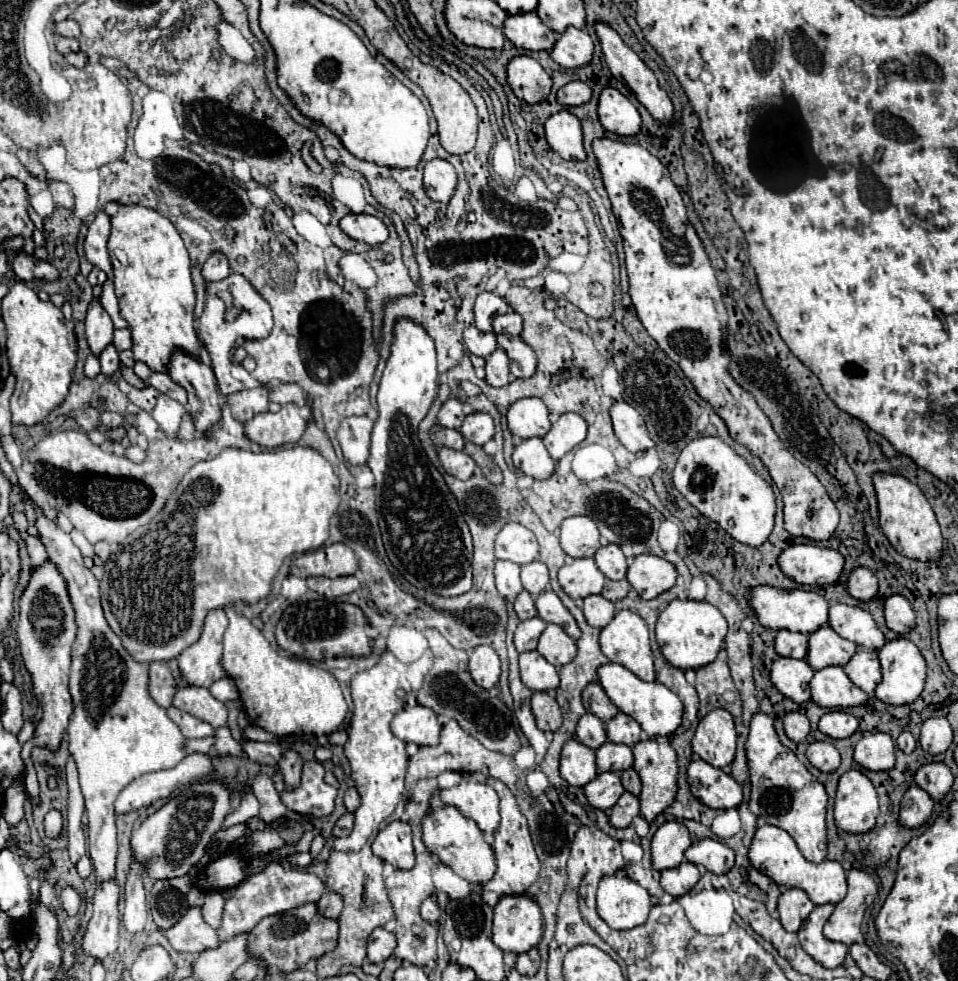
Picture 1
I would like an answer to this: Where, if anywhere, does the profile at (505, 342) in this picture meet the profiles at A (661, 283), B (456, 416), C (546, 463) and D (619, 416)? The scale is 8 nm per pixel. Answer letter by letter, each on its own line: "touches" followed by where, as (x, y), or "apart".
A: apart
B: apart
C: apart
D: apart

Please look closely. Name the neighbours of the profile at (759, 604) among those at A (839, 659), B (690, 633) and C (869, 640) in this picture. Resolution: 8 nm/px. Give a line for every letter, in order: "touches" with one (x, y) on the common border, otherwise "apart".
A: touches (817, 628)
B: apart
C: touches (827, 615)

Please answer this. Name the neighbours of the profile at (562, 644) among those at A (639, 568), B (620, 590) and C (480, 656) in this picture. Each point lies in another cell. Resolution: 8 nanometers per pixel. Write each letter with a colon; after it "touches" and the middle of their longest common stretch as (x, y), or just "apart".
A: apart
B: apart
C: apart

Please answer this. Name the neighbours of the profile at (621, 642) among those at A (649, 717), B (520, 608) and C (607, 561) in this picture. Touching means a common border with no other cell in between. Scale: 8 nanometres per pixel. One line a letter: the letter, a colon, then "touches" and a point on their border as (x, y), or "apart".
A: touches (631, 671)
B: apart
C: apart

